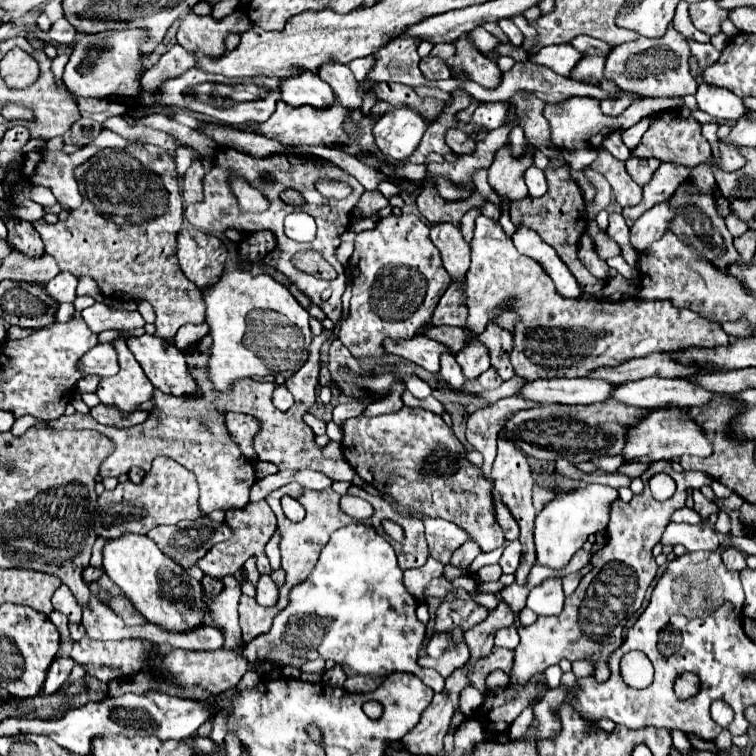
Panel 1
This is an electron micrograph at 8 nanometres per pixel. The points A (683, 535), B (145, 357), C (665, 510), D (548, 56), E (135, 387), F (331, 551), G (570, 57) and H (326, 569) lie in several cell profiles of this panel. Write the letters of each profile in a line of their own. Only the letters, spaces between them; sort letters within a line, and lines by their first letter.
A
B
C
D G
E
F H

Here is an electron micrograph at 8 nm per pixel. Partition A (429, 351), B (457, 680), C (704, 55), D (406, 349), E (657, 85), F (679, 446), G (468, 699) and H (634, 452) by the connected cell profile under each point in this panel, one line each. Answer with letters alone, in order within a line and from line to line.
A D
B
C
E
F H
G

